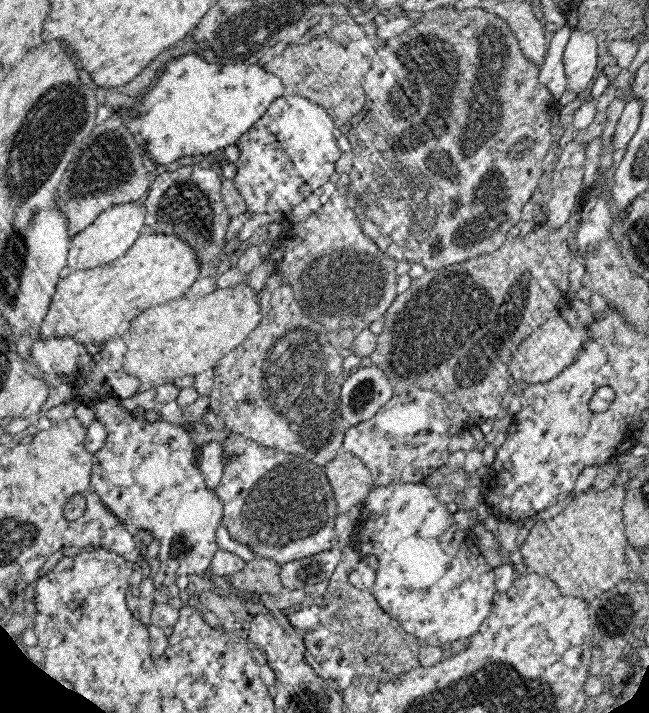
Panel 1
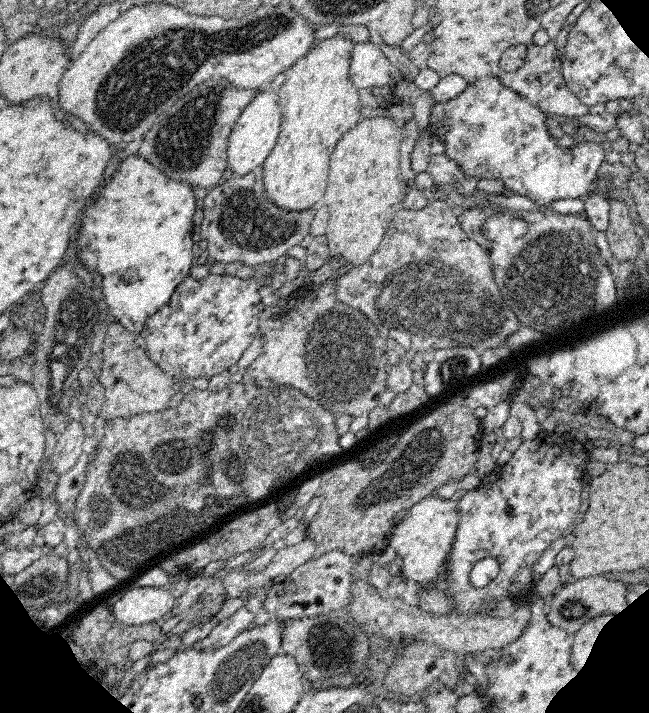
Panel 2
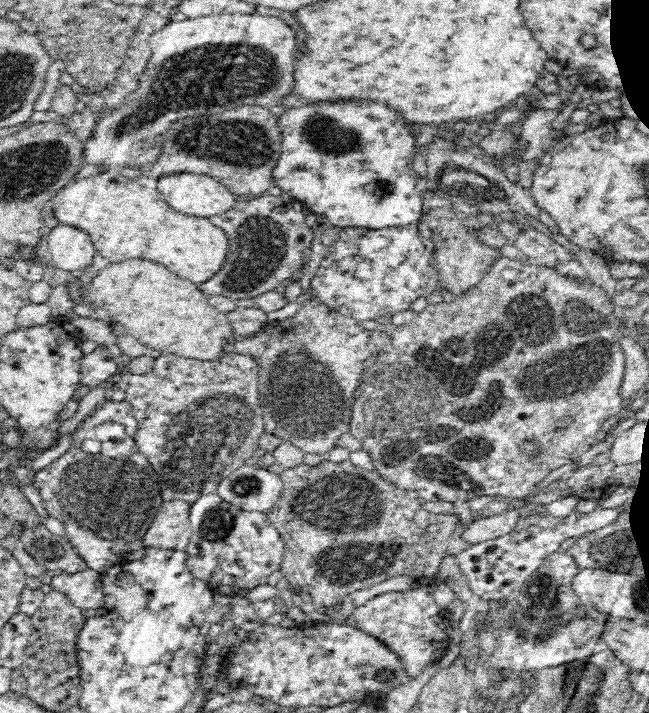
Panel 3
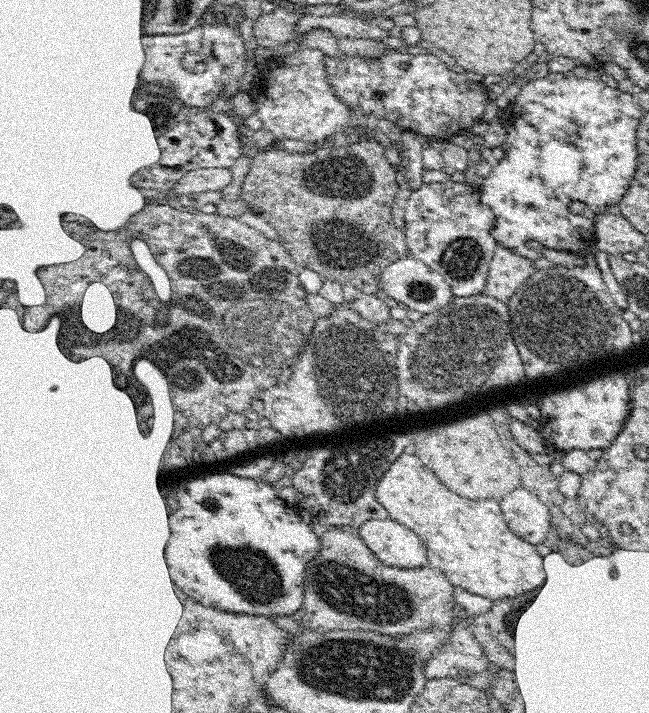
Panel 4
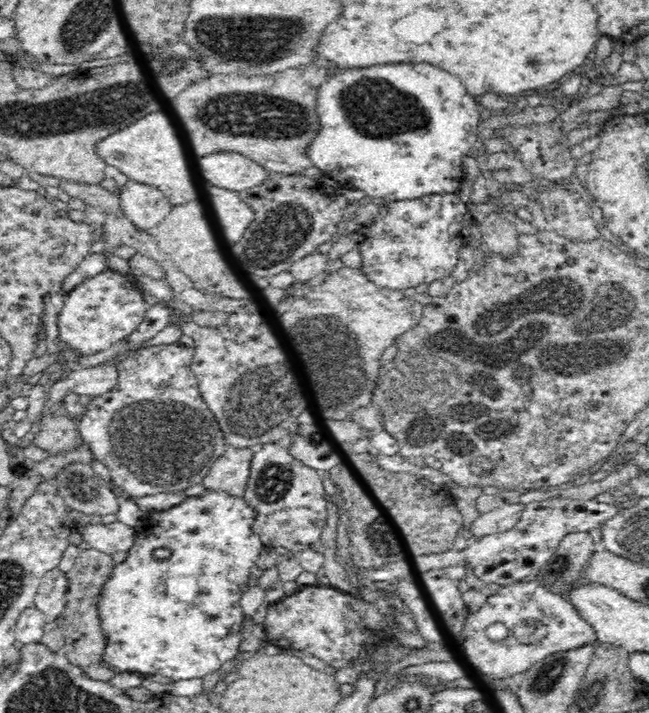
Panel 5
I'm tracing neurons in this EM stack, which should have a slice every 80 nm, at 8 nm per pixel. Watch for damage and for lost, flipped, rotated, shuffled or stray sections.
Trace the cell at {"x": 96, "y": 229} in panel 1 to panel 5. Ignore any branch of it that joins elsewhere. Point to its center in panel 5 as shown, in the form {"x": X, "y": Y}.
{"x": 233, "y": 171}

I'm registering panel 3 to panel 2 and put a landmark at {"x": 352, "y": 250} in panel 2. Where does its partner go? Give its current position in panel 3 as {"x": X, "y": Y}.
{"x": 222, "y": 344}

